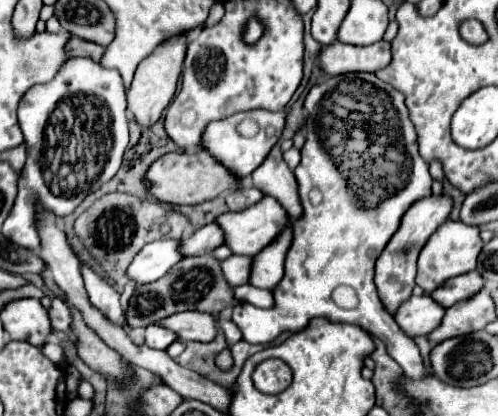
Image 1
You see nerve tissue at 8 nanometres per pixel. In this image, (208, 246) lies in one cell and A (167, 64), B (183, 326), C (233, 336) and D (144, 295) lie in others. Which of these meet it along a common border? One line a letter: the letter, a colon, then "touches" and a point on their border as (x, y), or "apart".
A: apart
B: apart
C: apart
D: touches (197, 255)

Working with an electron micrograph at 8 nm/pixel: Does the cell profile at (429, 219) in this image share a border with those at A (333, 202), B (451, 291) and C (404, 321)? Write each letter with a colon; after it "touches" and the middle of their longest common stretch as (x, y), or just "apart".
A: touches (383, 249)
B: apart
C: touches (402, 304)

